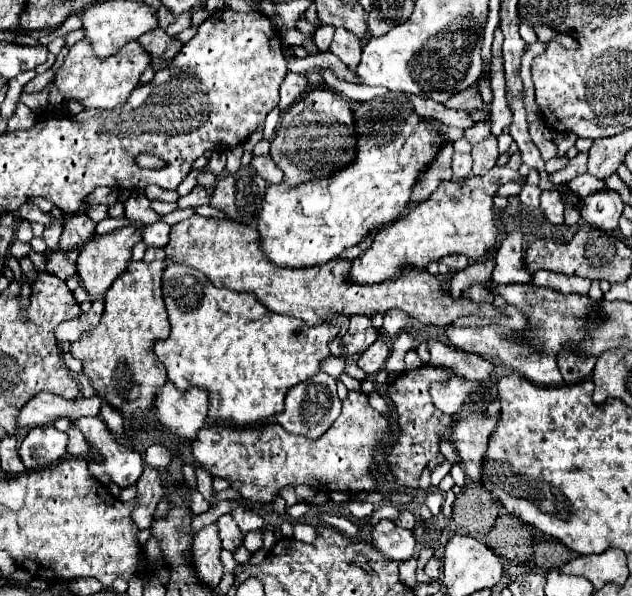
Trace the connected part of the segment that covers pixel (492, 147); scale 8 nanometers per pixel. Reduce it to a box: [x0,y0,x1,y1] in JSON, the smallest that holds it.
[471,134,499,176]

